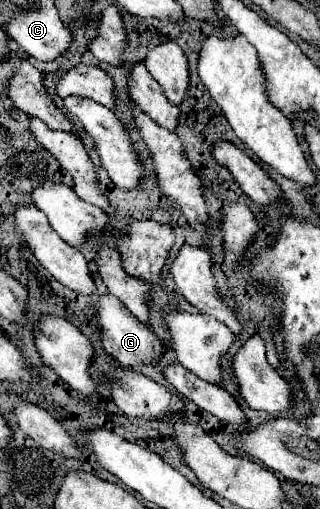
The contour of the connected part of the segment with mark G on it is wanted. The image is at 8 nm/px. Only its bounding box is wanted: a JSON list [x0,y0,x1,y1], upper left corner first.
[95,295,165,367]

